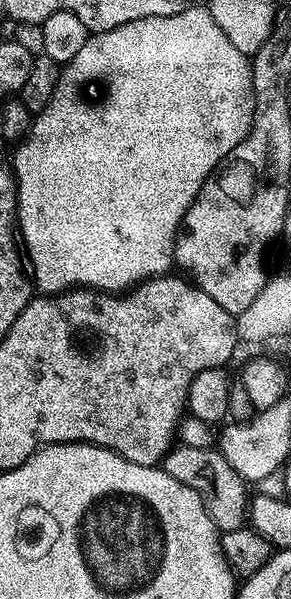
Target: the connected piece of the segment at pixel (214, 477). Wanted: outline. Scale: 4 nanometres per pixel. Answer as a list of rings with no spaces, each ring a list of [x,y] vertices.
[[[180,443],[168,450],[162,467],[170,476],[178,479],[178,483],[190,487],[190,491],[199,495],[210,519],[216,524],[220,533],[234,531],[245,524],[250,493],[244,490],[246,488],[244,478],[230,467],[230,463],[226,463],[219,448],[186,447]]]

